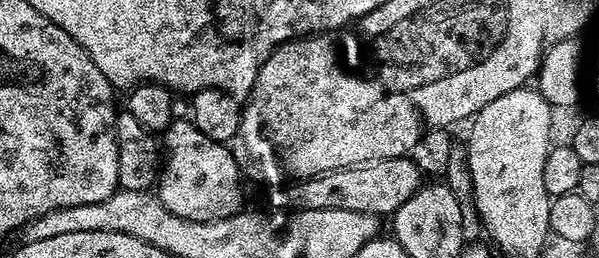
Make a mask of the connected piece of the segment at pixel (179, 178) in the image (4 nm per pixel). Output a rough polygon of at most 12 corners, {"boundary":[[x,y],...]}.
{"boundary":[[189,118],[162,135],[156,194],[184,220],[241,210],[231,150]]}

